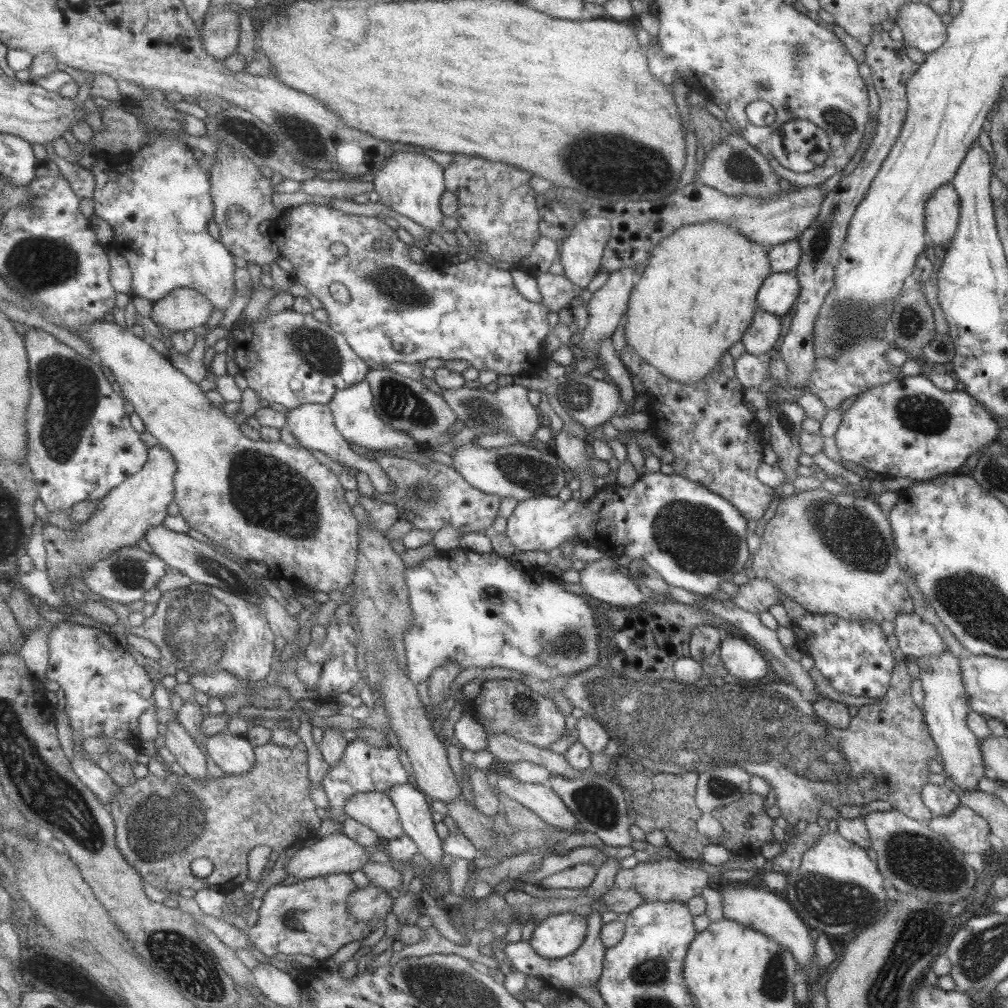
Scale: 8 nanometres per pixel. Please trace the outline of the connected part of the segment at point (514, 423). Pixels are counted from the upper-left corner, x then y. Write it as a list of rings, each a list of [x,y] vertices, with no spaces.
[[[519,384],[498,386],[493,392],[488,392],[483,387],[474,389],[461,387],[457,390],[441,389],[441,396],[447,406],[453,411],[457,420],[464,422],[464,426],[474,432],[475,437],[479,434],[510,434],[519,444],[536,444],[533,434],[540,426],[537,423],[537,408],[527,401],[528,389]]]

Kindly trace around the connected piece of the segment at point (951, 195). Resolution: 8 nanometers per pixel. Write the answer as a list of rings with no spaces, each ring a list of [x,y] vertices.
[[[939,186],[924,206],[924,227],[931,244],[941,244],[954,237],[959,213],[958,194],[953,186]]]

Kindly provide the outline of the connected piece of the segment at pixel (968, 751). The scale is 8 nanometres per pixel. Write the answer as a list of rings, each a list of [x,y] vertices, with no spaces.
[[[945,650],[941,655],[919,658],[914,662],[919,666],[918,679],[924,692],[924,722],[937,747],[937,759],[942,764],[942,774],[946,775],[958,790],[975,790],[977,782],[984,776],[985,766],[980,749],[975,745],[978,738],[966,725],[970,706],[965,696],[959,659]]]

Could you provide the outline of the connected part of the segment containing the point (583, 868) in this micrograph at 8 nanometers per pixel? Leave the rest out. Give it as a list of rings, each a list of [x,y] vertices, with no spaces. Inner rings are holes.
[[[575,864],[541,878],[537,885],[542,890],[545,890],[545,888],[582,889],[591,884],[595,873],[596,869],[591,864]]]

